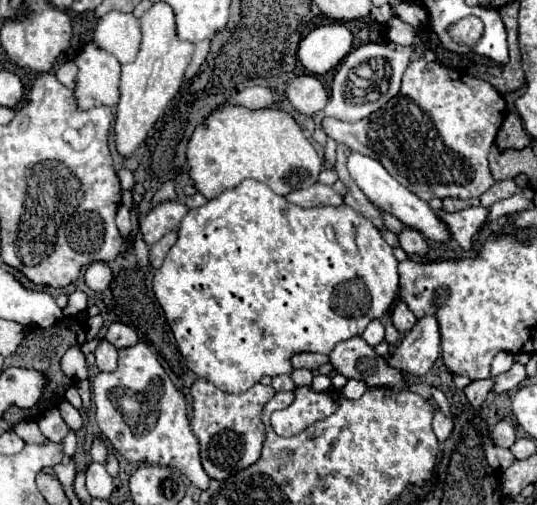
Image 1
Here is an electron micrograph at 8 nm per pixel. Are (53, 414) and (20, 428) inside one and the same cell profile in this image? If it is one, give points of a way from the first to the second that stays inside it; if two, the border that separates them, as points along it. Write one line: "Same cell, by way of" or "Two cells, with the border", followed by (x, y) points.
Two cells, with the border (37, 421), (40, 427), (40, 432), (43, 432), (43, 435), (48, 439), (48, 441)

